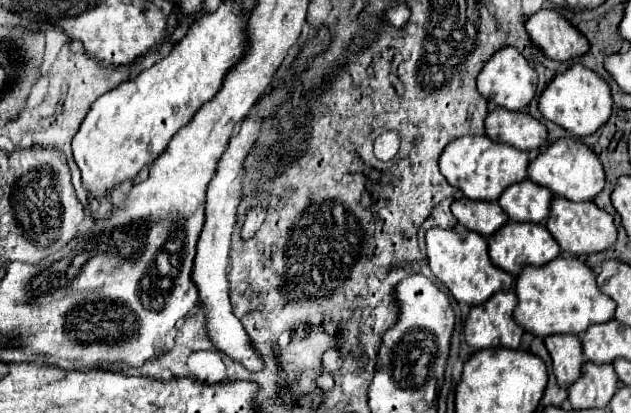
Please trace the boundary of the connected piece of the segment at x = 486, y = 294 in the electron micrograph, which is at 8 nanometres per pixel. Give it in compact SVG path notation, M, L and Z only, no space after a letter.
M431 228L427 230L427 260L431 272L449 288L451 296L457 302L465 302L469 306L483 304L495 292L509 290L513 284L513 276L491 264L487 254L487 240L471 230L463 228L463 234L455 228Z

